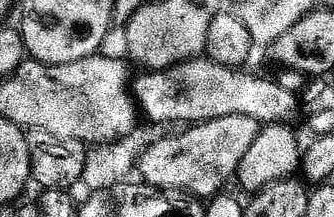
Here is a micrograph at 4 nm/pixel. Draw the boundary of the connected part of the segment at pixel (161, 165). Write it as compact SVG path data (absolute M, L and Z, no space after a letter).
M234 115L208 120L191 126L186 130L190 131L184 132L183 135L174 135L171 139L160 140L159 138L147 148L140 158L143 175L141 178L145 180L147 184L150 182L151 185L149 184L149 186L151 188L161 189L166 193L185 193L190 197L200 197L196 195L214 197L225 188L222 186L224 186L229 179L231 182L231 180L237 176L240 161L244 161L244 153L248 153L248 149L252 149L252 143L256 141L260 134L260 124L252 117Z

